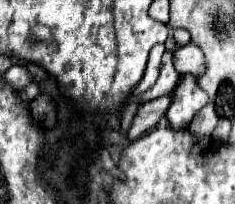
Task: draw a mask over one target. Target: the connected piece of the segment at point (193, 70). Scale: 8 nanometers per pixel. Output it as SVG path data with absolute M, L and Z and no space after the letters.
M189 43L189 45L183 45L183 47L177 47L173 51L173 61L175 61L175 67L181 75L201 75L205 71L205 59L203 59L203 53L197 45Z

